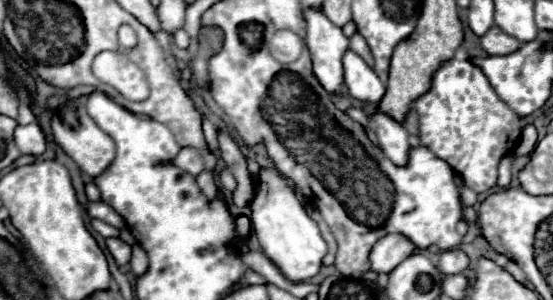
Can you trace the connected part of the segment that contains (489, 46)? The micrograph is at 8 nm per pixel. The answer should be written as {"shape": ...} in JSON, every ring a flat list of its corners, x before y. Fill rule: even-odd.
{"shape":[[490,27,486,35,480,37,482,47,488,51,488,55,508,55,514,53,522,43,510,35,506,35,500,27]]}

